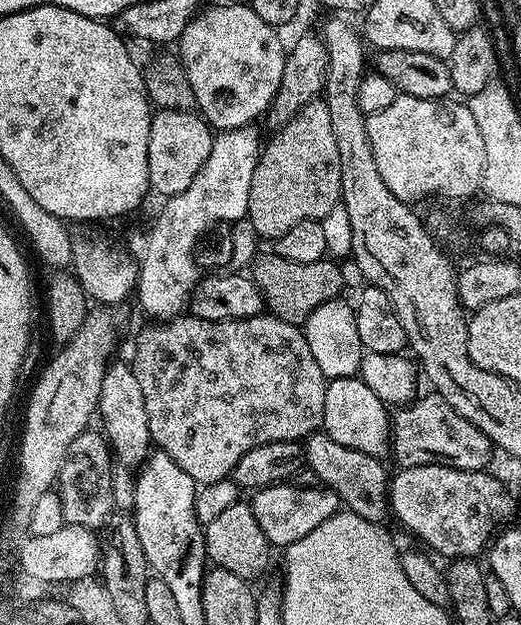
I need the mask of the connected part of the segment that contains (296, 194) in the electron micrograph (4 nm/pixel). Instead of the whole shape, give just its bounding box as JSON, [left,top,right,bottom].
[246,98,342,242]

